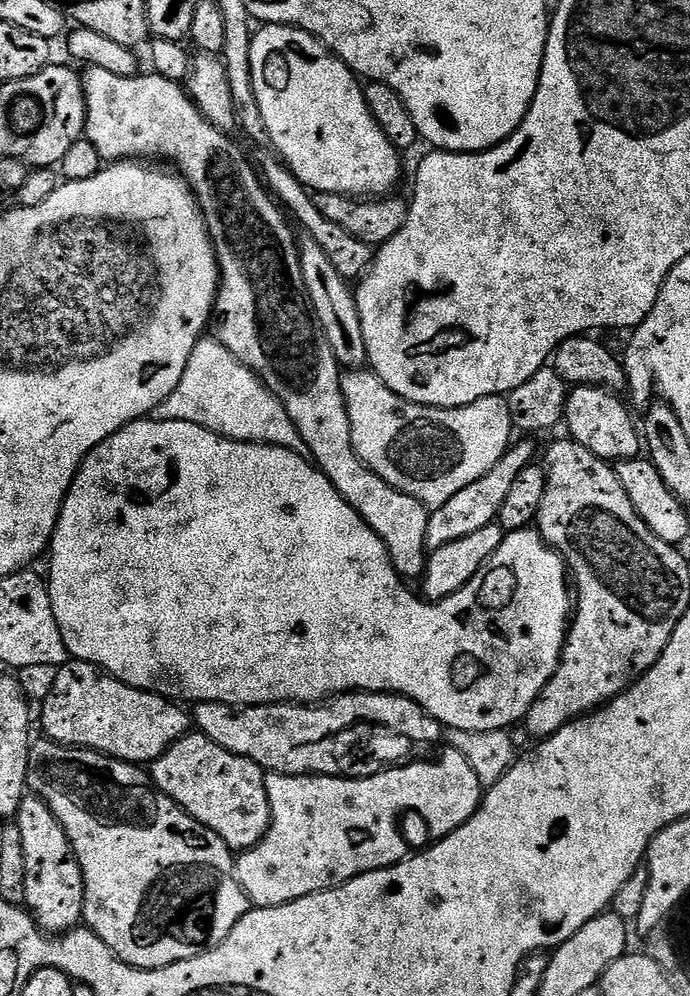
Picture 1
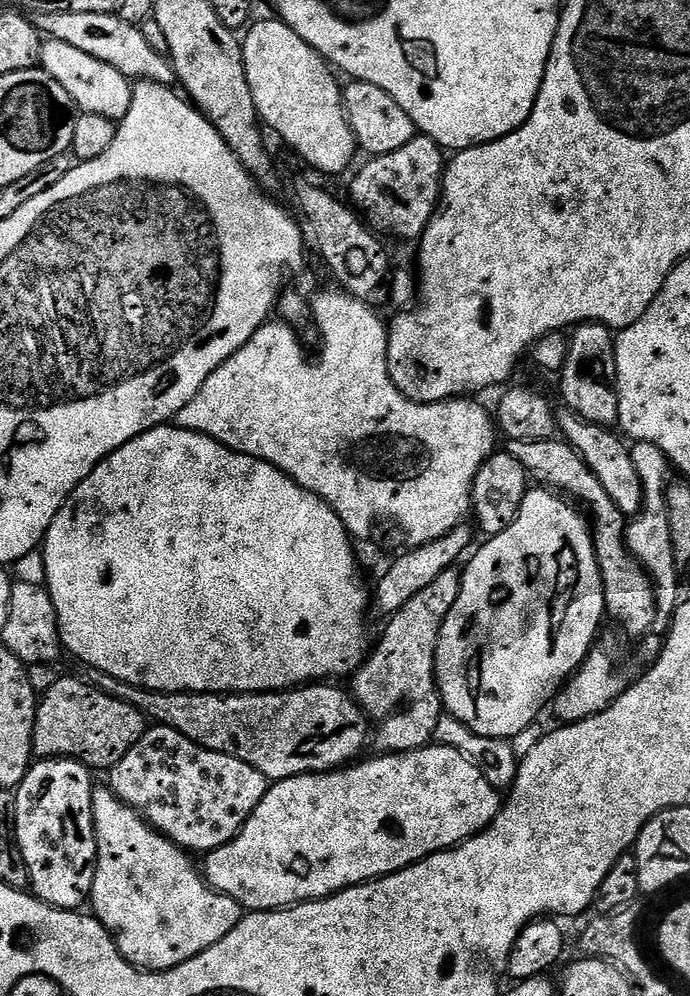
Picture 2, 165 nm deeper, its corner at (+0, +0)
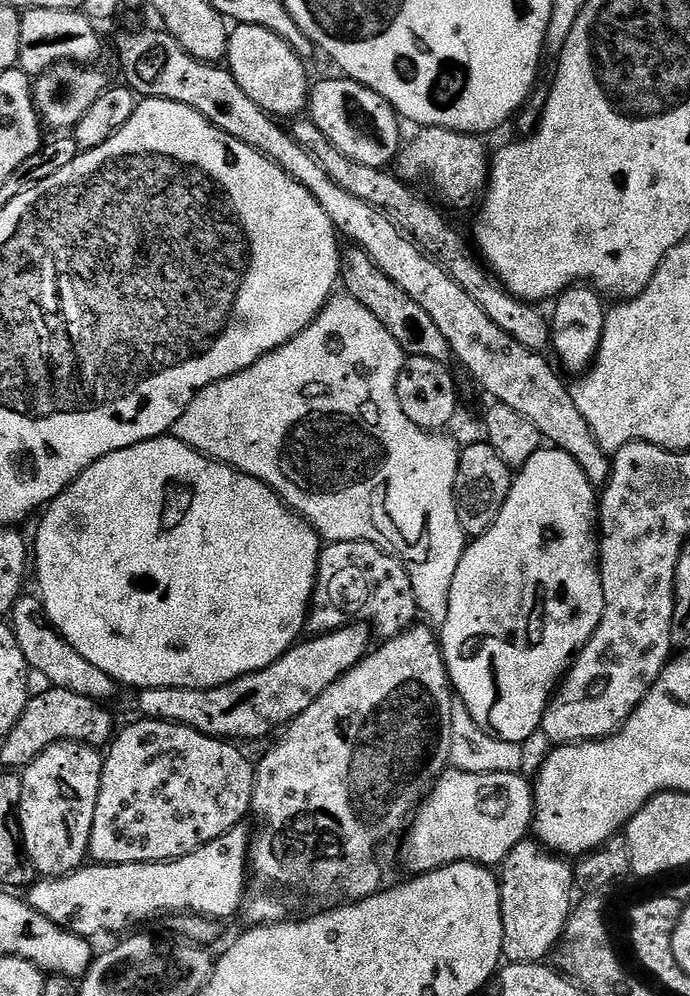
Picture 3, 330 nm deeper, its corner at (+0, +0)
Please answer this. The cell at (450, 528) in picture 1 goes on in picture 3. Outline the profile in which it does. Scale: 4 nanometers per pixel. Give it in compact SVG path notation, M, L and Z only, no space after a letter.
M349 622L338 630L308 639L293 644L290 651L278 658L278 662L266 666L261 672L243 676L217 688L145 688L137 695L140 696L136 700L136 708L140 711L137 713L149 720L169 720L171 724L184 724L188 728L198 730L203 736L215 736L229 742L260 740L272 731L275 733L283 729L297 716L310 710L310 706L318 702L318 698L331 684L338 682L338 678L342 678L354 665L369 655L373 647L374 632L367 623Z

